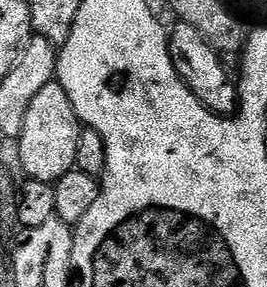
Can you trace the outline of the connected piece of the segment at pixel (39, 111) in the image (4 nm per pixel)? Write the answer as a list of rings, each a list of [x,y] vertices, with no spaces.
[[[58,80],[51,81],[49,87],[33,98],[33,104],[25,115],[25,131],[21,131],[17,142],[19,161],[27,172],[26,176],[32,181],[54,183],[75,168],[80,128],[81,122],[73,111],[73,103],[69,103],[69,95],[65,95]]]

